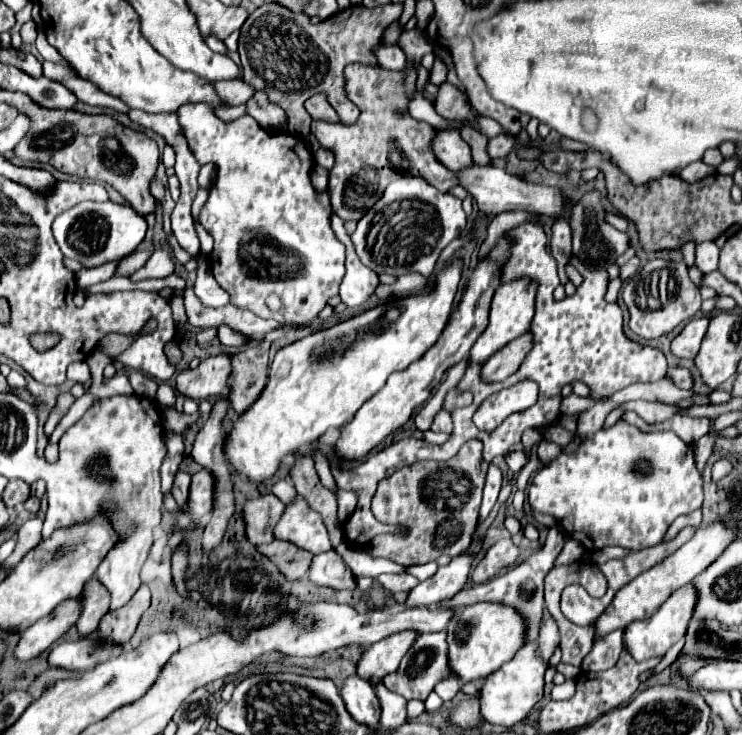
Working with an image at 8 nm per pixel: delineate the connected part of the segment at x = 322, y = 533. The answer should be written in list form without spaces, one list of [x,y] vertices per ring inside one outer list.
[[[300,498],[294,504],[288,504],[282,520],[276,524],[274,534],[276,538],[296,542],[300,548],[312,554],[322,554],[332,550],[326,526],[324,522],[320,522],[318,512],[314,512]]]

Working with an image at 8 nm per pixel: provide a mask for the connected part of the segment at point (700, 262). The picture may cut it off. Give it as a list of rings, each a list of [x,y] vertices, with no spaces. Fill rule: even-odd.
[[[704,242],[696,246],[696,266],[706,274],[718,268],[718,246]]]

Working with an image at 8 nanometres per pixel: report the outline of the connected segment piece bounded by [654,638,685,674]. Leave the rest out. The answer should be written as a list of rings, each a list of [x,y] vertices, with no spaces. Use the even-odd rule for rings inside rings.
[[[684,638],[682,640],[679,640],[676,644],[674,644],[674,646],[672,646],[672,648],[670,648],[670,650],[668,650],[668,652],[663,656],[659,664],[654,668],[654,673],[658,674],[662,672],[665,668],[672,665],[676,661],[684,644]]]

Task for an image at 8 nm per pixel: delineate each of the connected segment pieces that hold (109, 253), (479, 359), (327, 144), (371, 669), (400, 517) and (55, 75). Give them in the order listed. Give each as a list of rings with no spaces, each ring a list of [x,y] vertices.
[[[82,202],[74,208],[60,214],[52,224],[56,242],[64,256],[78,260],[82,266],[102,266],[106,262],[114,262],[132,254],[136,246],[146,236],[146,220],[138,212],[134,212],[128,204],[108,202]]]
[[[518,278],[510,284],[500,284],[500,288],[492,296],[490,322],[470,350],[470,358],[468,358],[470,364],[484,364],[502,346],[506,346],[508,342],[512,342],[514,338],[518,338],[530,330],[530,322],[534,316],[534,292],[536,292],[534,280],[526,280],[526,278]]]
[[[414,28],[402,32],[398,46],[408,58],[408,64],[402,72],[372,64],[346,66],[344,90],[362,114],[352,126],[334,126],[332,134],[316,134],[318,142],[324,142],[322,146],[336,154],[336,164],[330,170],[328,188],[332,210],[342,220],[360,220],[360,216],[376,204],[376,200],[382,196],[384,188],[396,178],[396,174],[402,172],[390,162],[392,148],[396,148],[394,152],[400,152],[406,160],[410,160],[410,174],[418,174],[430,180],[430,184],[434,184],[442,192],[448,192],[458,186],[458,174],[448,170],[434,156],[432,142],[436,138],[436,130],[430,124],[412,118],[408,112],[408,104],[412,100],[412,94],[416,92],[416,66],[420,64],[424,54],[432,52],[432,44],[422,30]]]
[[[398,632],[368,646],[356,664],[356,674],[368,678],[368,682],[376,688],[384,680],[384,676],[398,670],[400,660],[408,652],[414,638],[416,632]]]
[[[468,440],[448,462],[418,462],[400,468],[380,480],[372,498],[372,512],[384,524],[408,524],[408,536],[380,534],[366,552],[372,558],[388,558],[398,564],[426,564],[438,556],[460,556],[478,526],[478,508],[488,462],[482,456],[482,442]]]
[[[42,62],[42,66],[44,66],[44,76],[46,78],[58,80],[66,88],[70,88],[80,100],[84,100],[92,106],[106,106],[106,108],[112,108],[112,110],[118,110],[118,112],[128,112],[128,106],[118,96],[102,92],[96,84],[92,84],[90,80],[80,78],[72,70],[68,70],[60,64],[52,64],[52,62]]]

